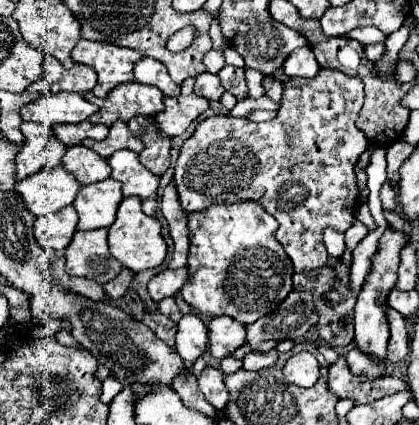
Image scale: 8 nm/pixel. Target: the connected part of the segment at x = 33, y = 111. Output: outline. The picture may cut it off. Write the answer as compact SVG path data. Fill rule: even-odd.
M58 92L52 96L40 96L38 100L26 104L20 114L22 120L32 120L40 124L78 124L88 120L94 112L98 112L98 106L84 100L78 92Z

